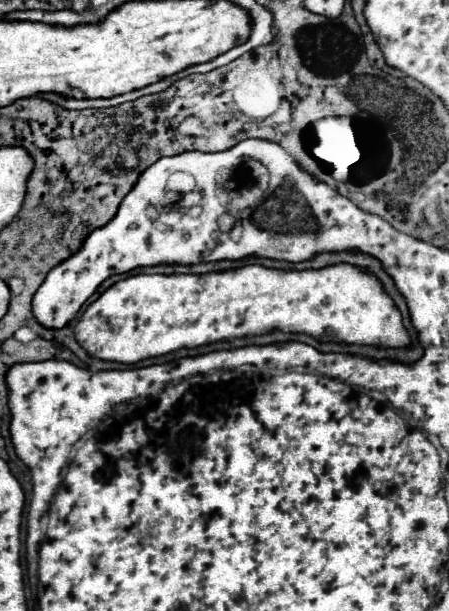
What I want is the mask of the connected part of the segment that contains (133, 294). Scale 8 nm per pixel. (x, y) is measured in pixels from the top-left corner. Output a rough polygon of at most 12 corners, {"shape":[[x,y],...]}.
{"shape":[[351,265],[131,275],[81,315],[105,361],[259,335],[409,343]]}

